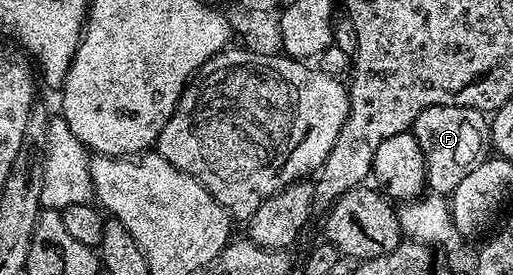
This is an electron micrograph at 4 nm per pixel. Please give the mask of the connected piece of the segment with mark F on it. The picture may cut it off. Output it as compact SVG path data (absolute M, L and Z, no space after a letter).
M463 106L424 108L424 112L416 116L412 133L420 144L420 152L424 152L426 185L441 196L453 194L456 184L462 183L470 173L480 168L492 150L487 115L481 110Z

